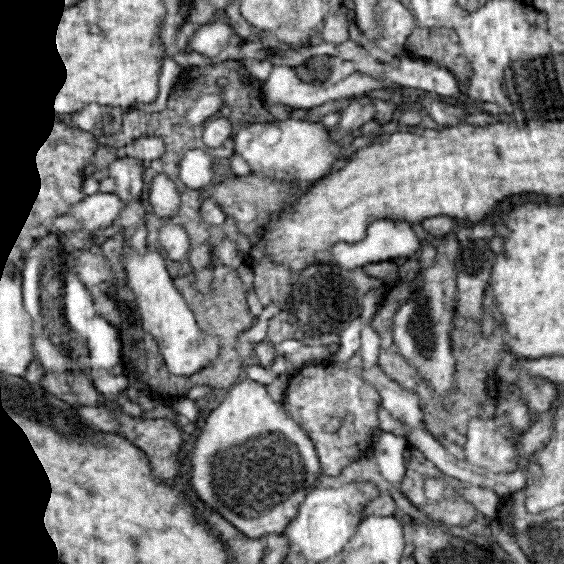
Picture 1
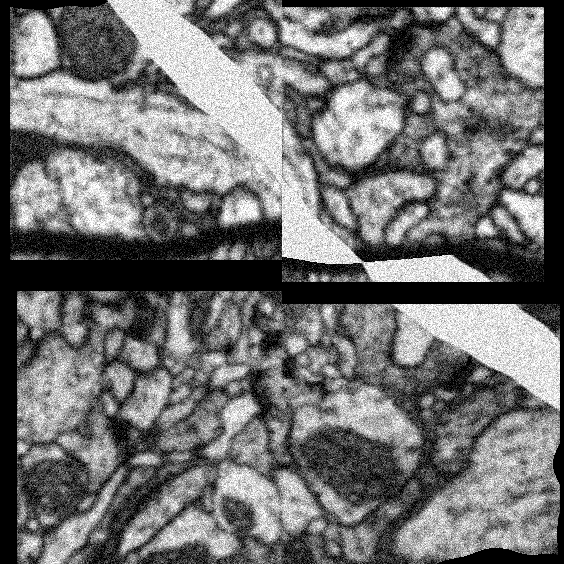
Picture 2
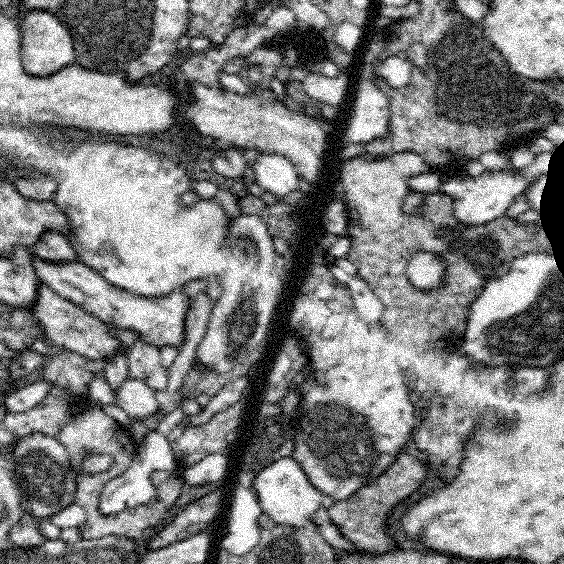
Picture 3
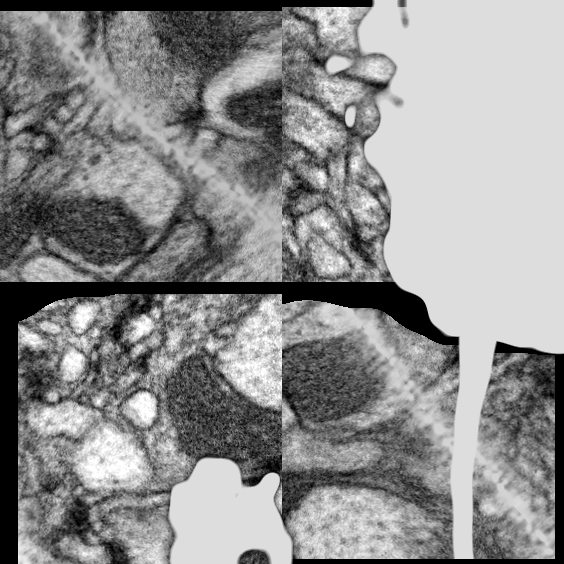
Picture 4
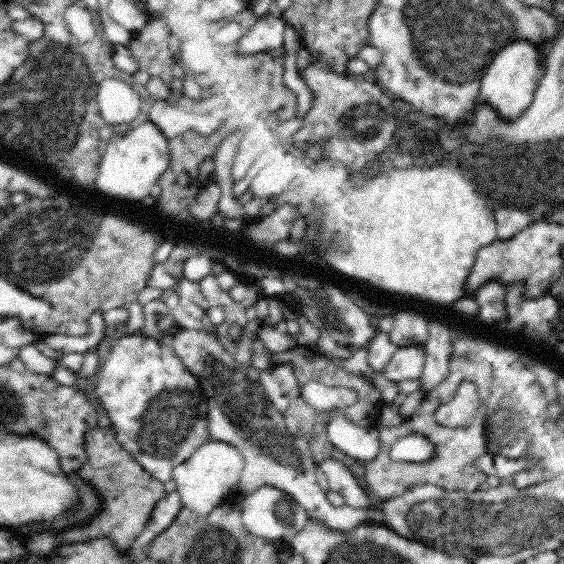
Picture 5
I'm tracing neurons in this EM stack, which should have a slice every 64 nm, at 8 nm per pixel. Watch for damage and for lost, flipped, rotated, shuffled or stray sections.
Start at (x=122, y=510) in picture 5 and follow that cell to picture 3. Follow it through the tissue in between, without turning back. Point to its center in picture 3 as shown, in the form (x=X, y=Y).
(x=361, y=518)

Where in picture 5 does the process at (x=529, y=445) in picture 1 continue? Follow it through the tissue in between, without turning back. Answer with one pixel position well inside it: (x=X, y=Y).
(x=406, y=363)

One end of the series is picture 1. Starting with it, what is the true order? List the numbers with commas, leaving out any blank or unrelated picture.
1, 2, 3, 4, 5

